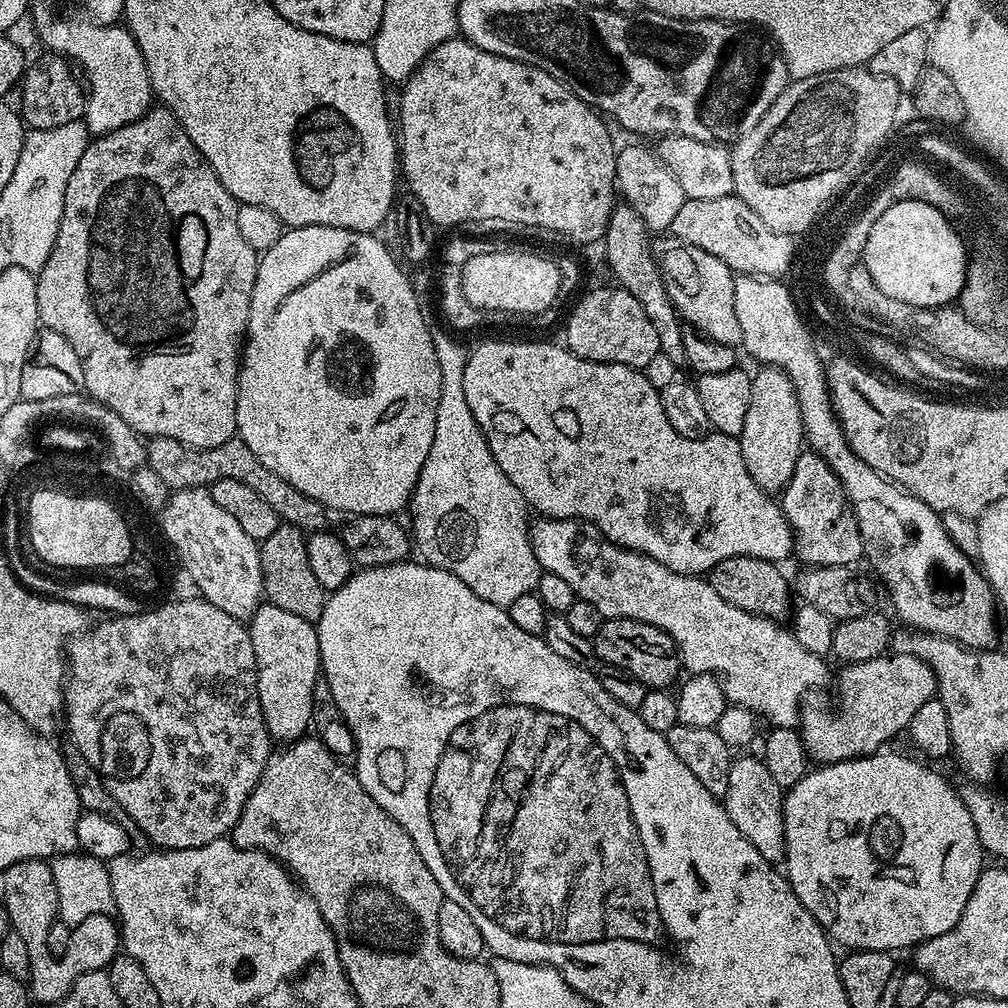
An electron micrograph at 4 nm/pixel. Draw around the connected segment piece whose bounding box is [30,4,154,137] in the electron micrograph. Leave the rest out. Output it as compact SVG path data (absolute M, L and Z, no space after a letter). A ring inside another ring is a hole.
M40 4L35 8L36 5L31 9L30 20L32 16L43 47L67 58L82 73L86 85L82 119L93 137L104 136L147 114L154 104L150 74L142 50L138 50L138 42L134 42L127 27L119 23L102 24L91 18L59 20L50 5Z

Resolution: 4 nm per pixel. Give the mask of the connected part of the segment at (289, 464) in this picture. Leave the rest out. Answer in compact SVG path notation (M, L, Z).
M302 226L301 228L288 228L259 257L256 266L256 277L254 278L254 294L250 298L250 318L248 319L248 331L242 349L242 359L240 362L240 382L238 384L238 406L236 407L236 431L239 439L254 450L254 458L266 466L266 470L274 470L278 478L283 478L290 482L297 490L302 490L302 494L314 498L314 502L323 504L325 509L336 512L348 512L352 516L396 516L400 511L407 509L412 502L412 492L416 489L418 474L422 474L422 466L426 466L426 454L430 454L430 445L434 442L434 418L438 418L438 398L442 394L442 370L438 367L438 354L434 354L434 342L432 341L433 329L428 328L428 320L424 317L424 312L420 309L420 300L416 297L416 292L412 289L412 284L408 281L406 273L400 269L401 261L392 257L392 252L379 240L379 235L371 232L355 232L349 228L335 228L334 226Z

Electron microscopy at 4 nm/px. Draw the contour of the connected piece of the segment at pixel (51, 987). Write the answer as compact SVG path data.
M20 860L2 873L2 880L4 880L2 907L8 911L8 916L12 919L13 925L18 926L15 931L22 937L22 943L26 945L30 957L30 974L26 983L31 999L35 1003L37 1000L40 1004L59 1005L61 1000L68 997L68 991L72 989L78 977L87 972L102 972L107 969L108 963L111 962L114 955L112 940L114 944L114 933L118 928L117 921L109 914L90 914L90 918L73 924L72 933L66 942L66 950L62 950L60 957L52 956L46 944L42 944L42 930L38 930L38 928L28 930L28 916L42 916L42 908L50 906L50 898L58 898L58 890L54 886L52 866L48 860Z

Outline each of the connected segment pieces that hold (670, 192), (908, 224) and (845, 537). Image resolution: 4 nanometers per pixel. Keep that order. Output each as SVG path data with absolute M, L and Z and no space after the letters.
M628 144L621 147L616 154L616 187L619 195L632 207L642 218L642 222L653 232L660 232L671 229L678 210L682 210L685 202L682 185L678 183L678 178L668 168L668 165L656 155L651 147L643 148L640 144Z
M906 200L891 206L874 224L862 257L874 284L890 298L910 306L942 308L951 305L963 290L969 263L965 237L960 237L951 223L955 224L947 215L924 201Z
M811 450L801 451L794 474L784 487L778 503L792 527L794 556L804 566L855 565L864 555L862 534L858 530L852 503L846 498L846 490L830 470L824 459Z

